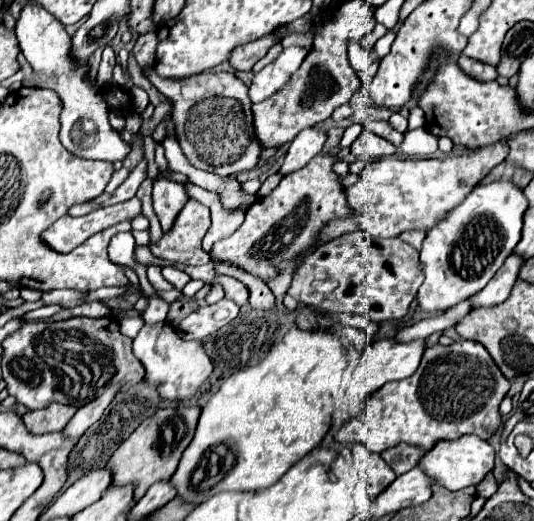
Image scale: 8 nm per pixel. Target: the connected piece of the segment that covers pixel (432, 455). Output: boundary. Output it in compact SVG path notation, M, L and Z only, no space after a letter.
M463 435L455 441L439 441L421 459L423 471L449 491L459 491L469 485L479 485L487 477L487 473L493 471L493 465L495 465L493 447L487 441L481 441L479 437L473 437L473 435Z

